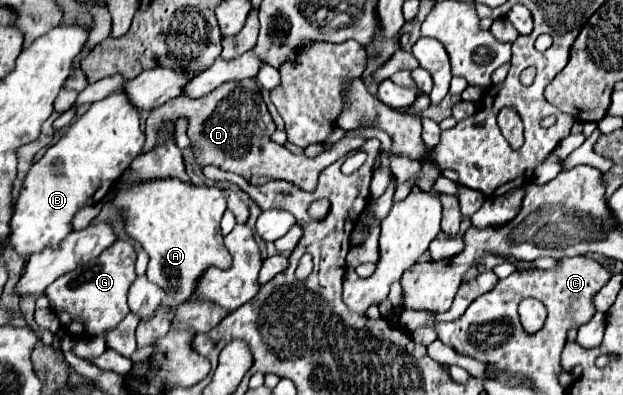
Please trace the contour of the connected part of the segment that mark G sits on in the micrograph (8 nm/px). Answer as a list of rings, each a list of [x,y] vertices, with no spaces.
[[[118,240],[110,248],[106,248],[106,252],[98,256],[98,260],[82,264],[82,268],[76,268],[74,272],[54,280],[46,288],[46,296],[50,298],[52,310],[58,314],[62,328],[74,336],[102,336],[106,330],[114,328],[130,312],[126,304],[126,292],[130,284],[136,280],[134,264],[136,252],[132,244]]]

